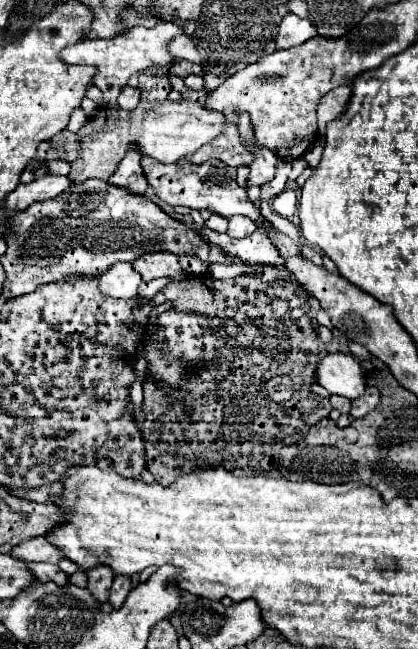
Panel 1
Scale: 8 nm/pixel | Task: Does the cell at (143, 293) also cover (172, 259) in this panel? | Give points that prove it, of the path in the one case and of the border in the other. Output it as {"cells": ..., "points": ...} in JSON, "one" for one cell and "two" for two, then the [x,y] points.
{"cells":"two","points":[[143,281],[147,283],[149,281],[161,277],[171,277],[173,279],[173,282]]}

